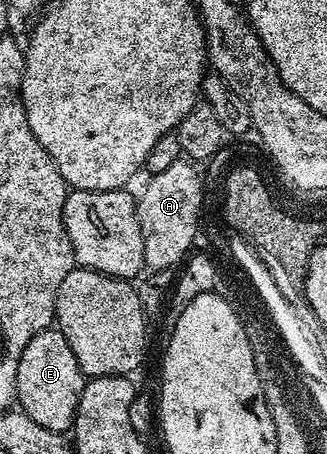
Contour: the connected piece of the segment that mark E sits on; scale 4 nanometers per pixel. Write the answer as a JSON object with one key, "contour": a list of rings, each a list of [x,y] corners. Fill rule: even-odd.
{"contour":[[[58,327],[33,335],[33,339],[29,339],[29,347],[21,351],[21,363],[17,363],[17,405],[29,415],[29,419],[41,423],[41,427],[66,434],[75,424],[75,412],[84,384],[85,378],[77,363],[77,355],[73,355],[73,347],[69,347]]]}

